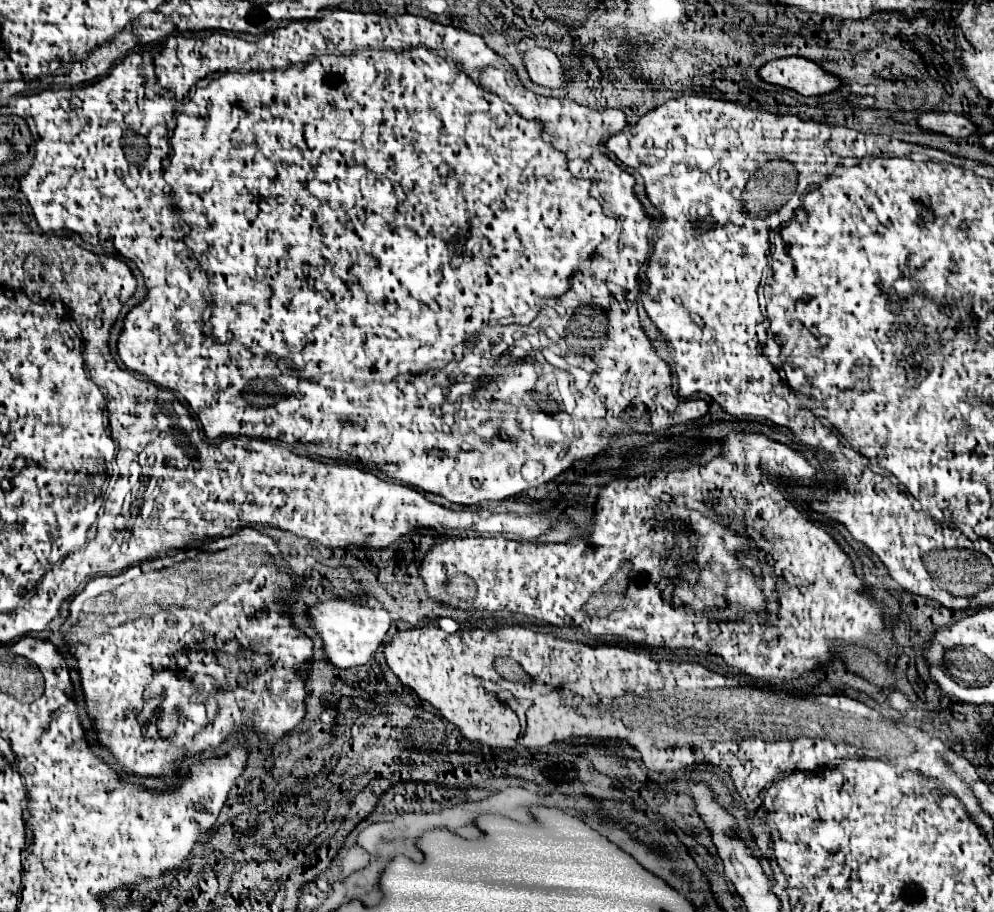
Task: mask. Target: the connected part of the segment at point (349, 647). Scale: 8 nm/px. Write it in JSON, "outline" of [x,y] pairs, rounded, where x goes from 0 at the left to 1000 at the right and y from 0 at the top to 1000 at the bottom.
{"outline":[[[347,658],[317,662],[311,669],[311,675],[313,675],[315,689],[323,695],[323,700],[327,704],[327,721],[341,732],[369,728],[375,721],[375,717],[379,715],[379,711],[385,706],[387,695],[393,684],[389,669],[385,669],[381,664],[371,667],[369,662],[347,660]]]}

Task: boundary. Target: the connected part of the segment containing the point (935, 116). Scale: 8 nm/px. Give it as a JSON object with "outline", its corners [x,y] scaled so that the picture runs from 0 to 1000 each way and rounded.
{"outline":[[[931,123],[925,127],[923,136],[931,143],[949,145],[959,151],[975,151],[983,145],[983,136],[963,123]]]}

